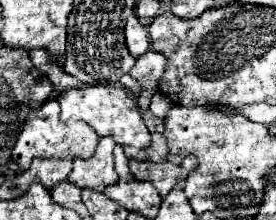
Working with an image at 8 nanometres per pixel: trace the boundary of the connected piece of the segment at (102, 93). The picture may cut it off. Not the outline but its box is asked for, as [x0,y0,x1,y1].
[57,84,151,148]

